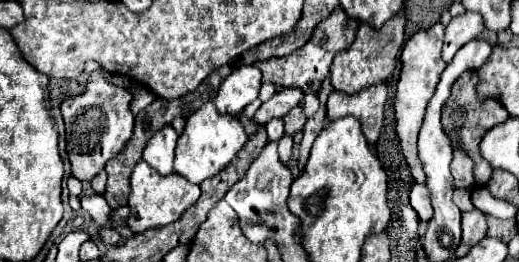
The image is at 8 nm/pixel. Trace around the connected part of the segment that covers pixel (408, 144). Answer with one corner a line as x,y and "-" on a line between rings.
436,23
426,31
418,31
404,47
400,55
400,79
398,79
398,91
396,91
396,101
394,101
394,111
396,111
396,133
400,137
400,147
402,153
412,169
412,177
416,183
424,183
424,173
418,161
418,151
416,151
416,139
418,131
424,119
424,109
426,103
430,101
438,81
440,73
446,69
446,63
442,61
442,41
444,41
444,25

